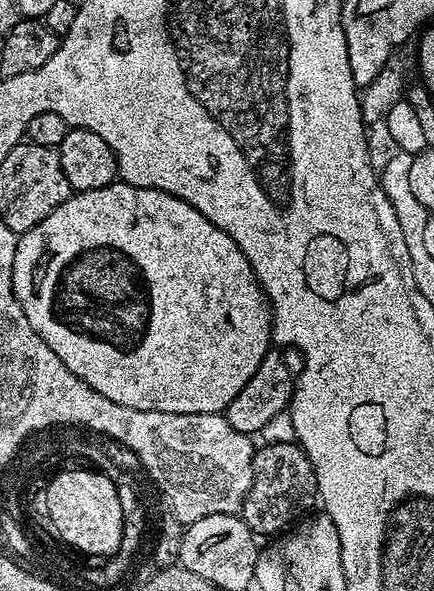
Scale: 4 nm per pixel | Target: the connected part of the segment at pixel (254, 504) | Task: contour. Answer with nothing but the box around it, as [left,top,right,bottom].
[240,441,318,538]

